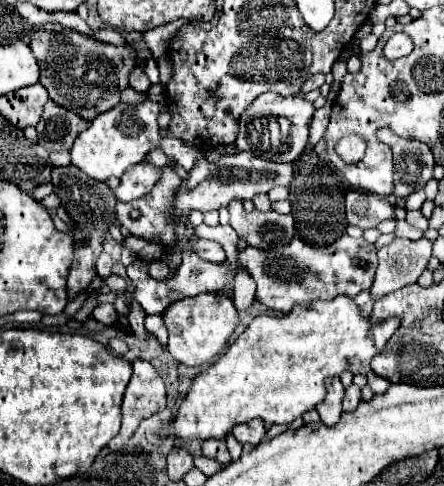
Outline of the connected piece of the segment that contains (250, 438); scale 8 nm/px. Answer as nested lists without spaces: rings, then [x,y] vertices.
[[[250,420],[246,424],[238,424],[238,428],[234,428],[232,432],[236,436],[236,440],[244,446],[244,444],[250,444],[250,446],[256,446],[264,434],[266,434],[266,426],[262,420]]]

